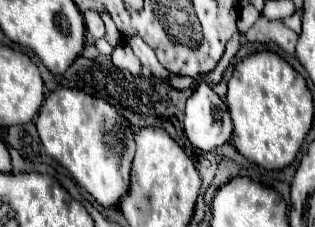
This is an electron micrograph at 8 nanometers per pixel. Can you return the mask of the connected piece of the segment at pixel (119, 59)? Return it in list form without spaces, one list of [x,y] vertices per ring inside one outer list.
[[[121,42],[121,44],[113,50],[111,58],[113,58],[113,64],[115,64],[117,68],[125,68],[125,70],[129,70],[131,74],[143,76],[143,68],[141,68],[139,58],[131,52],[131,48],[129,48],[125,42]]]

